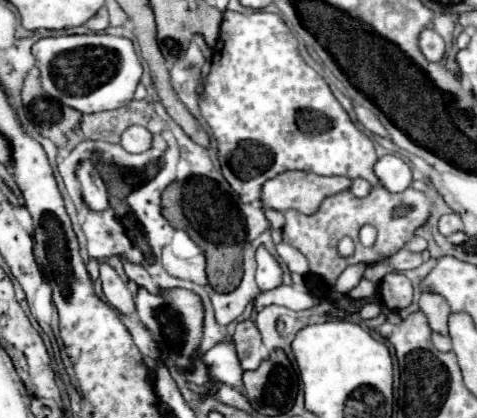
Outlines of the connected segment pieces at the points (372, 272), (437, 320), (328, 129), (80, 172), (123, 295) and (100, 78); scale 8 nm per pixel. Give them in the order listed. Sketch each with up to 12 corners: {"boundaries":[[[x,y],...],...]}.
{"boundaries":[[[385,262],[365,268],[365,278],[379,284],[389,268]],[[423,292],[419,308],[433,330],[447,334],[451,308],[437,292]],[[227,10],[199,110],[243,202],[287,170],[379,184],[279,14]],[[89,160],[75,170],[83,200],[95,212],[109,206],[107,190]],[[101,262],[103,294],[121,314],[135,312],[133,294]],[[109,34],[41,38],[43,90],[83,114],[133,100],[141,62]]]}

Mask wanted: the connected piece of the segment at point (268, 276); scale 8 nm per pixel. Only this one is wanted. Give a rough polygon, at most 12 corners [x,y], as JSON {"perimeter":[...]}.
{"perimeter":[[265,246],[257,248],[261,292],[281,286],[283,270]]}

